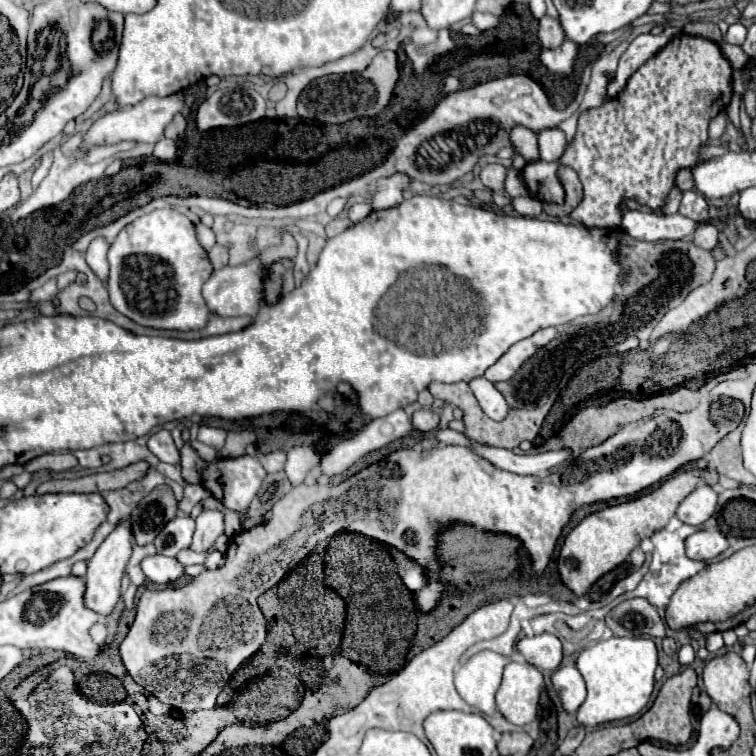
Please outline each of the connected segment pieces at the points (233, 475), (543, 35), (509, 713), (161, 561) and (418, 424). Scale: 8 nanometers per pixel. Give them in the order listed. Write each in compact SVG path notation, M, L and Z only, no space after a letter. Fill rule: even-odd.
M238 456L206 462L200 476L202 486L226 508L246 512L266 472L254 456Z
M544 16L540 20L538 38L540 38L544 48L556 48L556 46L560 46L564 42L564 30L562 30L558 20L554 20L550 16Z
M510 662L504 668L502 686L496 692L496 704L502 716L516 724L526 726L536 720L540 692L544 686L542 672L528 662Z
M160 554L146 556L140 562L140 568L148 580L160 586L172 586L180 580L180 576L184 576L184 564L180 564L172 556L160 556Z
M418 410L412 416L412 426L420 432L432 432L440 426L440 418L432 410Z

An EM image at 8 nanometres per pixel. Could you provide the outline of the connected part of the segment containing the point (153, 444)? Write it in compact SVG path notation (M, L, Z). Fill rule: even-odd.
M158 430L150 436L148 440L148 448L162 460L162 462L170 462L170 464L180 464L180 452L174 446L174 440L170 436L168 430Z

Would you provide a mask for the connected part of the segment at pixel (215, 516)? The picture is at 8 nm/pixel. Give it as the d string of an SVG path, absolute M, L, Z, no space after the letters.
M202 510L196 518L196 532L190 548L204 552L224 532L224 516L218 510Z

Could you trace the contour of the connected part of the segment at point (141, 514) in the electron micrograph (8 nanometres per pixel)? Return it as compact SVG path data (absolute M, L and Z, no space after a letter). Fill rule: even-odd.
M170 486L154 488L146 498L142 498L130 514L130 528L134 542L146 546L154 542L166 522L176 516L176 498Z

